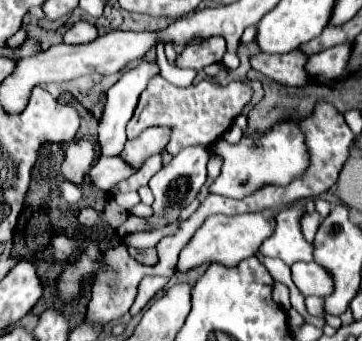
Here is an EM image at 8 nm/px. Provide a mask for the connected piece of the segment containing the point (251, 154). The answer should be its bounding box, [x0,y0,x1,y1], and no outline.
[209,118,309,198]

